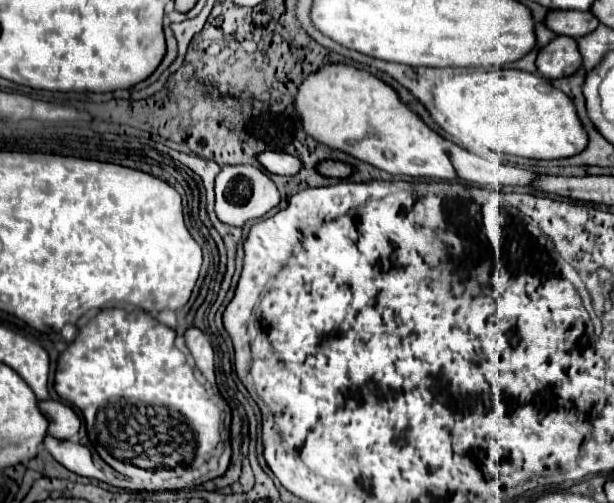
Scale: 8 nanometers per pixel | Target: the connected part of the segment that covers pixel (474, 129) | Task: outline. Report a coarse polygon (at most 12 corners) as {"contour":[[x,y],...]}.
{"contour":[[456,74],[434,104],[498,154],[552,160],[588,144],[540,74]]}

